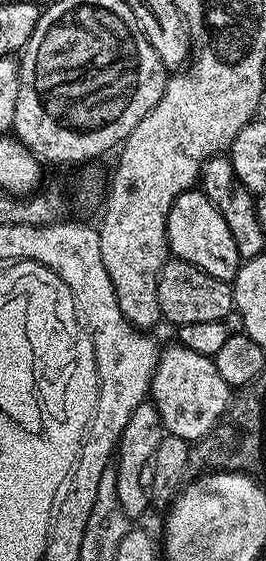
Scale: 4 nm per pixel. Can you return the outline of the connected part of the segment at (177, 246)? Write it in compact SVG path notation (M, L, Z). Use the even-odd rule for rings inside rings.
M198 188L182 193L173 203L167 220L167 243L170 252L183 261L201 267L209 275L228 283L239 274L241 258L237 243L215 204Z

